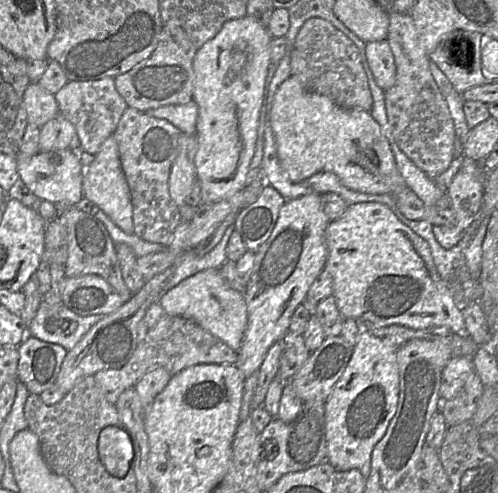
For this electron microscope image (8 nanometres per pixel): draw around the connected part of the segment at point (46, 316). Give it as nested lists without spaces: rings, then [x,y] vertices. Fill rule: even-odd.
[[[63,302],[59,307],[41,303],[28,328],[28,335],[45,342],[59,344],[69,351],[103,317],[104,315],[80,316]],[[65,321],[74,321],[77,323],[77,329],[68,334],[63,333],[61,329]]]

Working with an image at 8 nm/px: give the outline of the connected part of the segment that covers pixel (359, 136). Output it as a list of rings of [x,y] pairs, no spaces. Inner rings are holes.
[[[290,76],[274,95],[269,112],[269,124],[275,136],[280,165],[291,181],[299,182],[322,171],[332,172],[351,190],[391,195],[397,209],[410,220],[426,220],[432,225],[453,224],[454,211],[447,192],[434,205],[426,205],[406,185],[381,127],[369,111],[343,108],[327,96],[306,89],[297,77]]]

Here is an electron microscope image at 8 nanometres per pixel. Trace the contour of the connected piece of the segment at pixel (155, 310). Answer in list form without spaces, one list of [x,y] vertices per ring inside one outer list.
[[[153,302],[138,326],[137,346],[128,362],[118,369],[102,370],[93,375],[105,399],[115,404],[119,396],[128,388],[135,387],[149,371],[162,367],[175,375],[185,368],[198,364],[234,365],[237,352],[216,336],[205,331],[193,320],[167,313],[158,302]]]

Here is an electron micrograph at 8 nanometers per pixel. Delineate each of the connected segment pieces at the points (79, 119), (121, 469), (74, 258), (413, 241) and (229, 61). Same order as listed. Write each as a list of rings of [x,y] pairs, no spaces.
[[[112,77],[99,80],[68,81],[55,93],[55,99],[59,106],[59,114],[71,122],[76,129],[80,150],[91,155],[98,153],[104,141],[114,133],[120,117],[128,107],[116,90]]]
[[[117,426],[104,428],[98,438],[98,454],[106,470],[123,477],[131,464],[134,450],[128,432]]]
[[[75,205],[58,206],[58,218],[66,230],[68,257],[65,264],[66,277],[78,277],[95,274],[106,280],[118,294],[126,300],[132,293],[125,284],[115,250],[115,243],[104,224],[94,215],[91,215]]]
[[[362,202],[348,205],[341,217],[329,222],[325,230],[325,241],[328,249],[328,256],[323,270],[327,270],[333,279],[333,297],[344,319],[350,318],[359,323],[368,321],[380,326],[402,325],[411,329],[441,326],[448,327],[453,332],[465,332],[462,310],[455,303],[451,289],[437,272],[428,243],[412,229],[403,224],[386,205],[377,202]]]
[[[246,15],[225,22],[193,58],[193,101],[198,106],[194,162],[203,204],[224,199],[247,184],[256,149],[272,38],[267,27]]]

